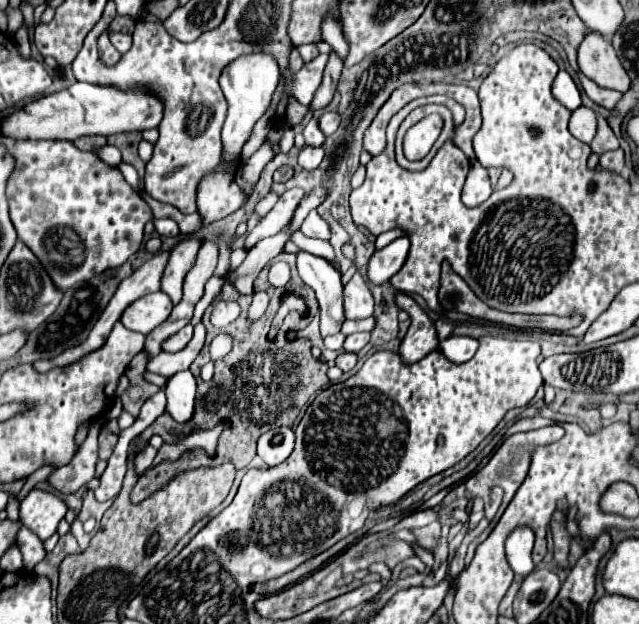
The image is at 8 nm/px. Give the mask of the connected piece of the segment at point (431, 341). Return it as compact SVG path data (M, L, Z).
M398 291L394 295L394 301L412 319L408 333L400 343L400 359L402 359L404 365L410 365L410 363L420 361L422 357L426 357L434 349L438 349L438 337L436 337L436 329L434 329L432 321L416 305L416 301L410 295Z

